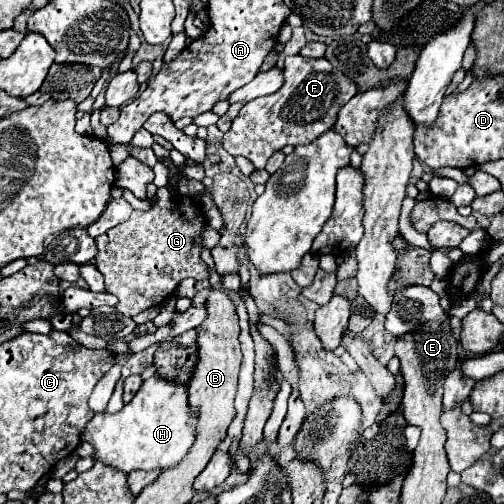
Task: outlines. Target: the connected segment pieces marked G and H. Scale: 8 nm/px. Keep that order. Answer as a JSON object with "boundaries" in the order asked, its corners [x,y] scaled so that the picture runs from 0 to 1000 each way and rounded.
{"boundaries":[[[[325,369],[313,377],[298,417],[266,417],[258,437],[190,472],[190,532],[210,556],[210,575],[238,595],[234,619],[262,631],[298,607],[329,599],[365,552],[413,552],[413,528],[397,516],[397,456],[405,444],[397,405],[377,393],[345,401],[337,373]]],[[[298,746],[286,754],[262,798],[254,798],[230,821],[187,821],[163,857],[163,869],[187,881],[187,913],[226,925],[246,937],[262,933],[306,933],[349,925],[385,877],[393,813],[373,802],[369,762]]]]}

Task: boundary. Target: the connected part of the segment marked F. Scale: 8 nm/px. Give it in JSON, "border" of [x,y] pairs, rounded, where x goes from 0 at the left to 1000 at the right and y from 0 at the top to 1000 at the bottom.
{"border":[[[571,111],[567,115],[567,131],[563,131],[563,167],[552,183],[536,187],[536,190],[520,190],[520,194],[504,194],[492,206],[484,206],[484,214],[476,218],[476,226],[464,234],[460,254],[444,266],[444,294],[452,306],[460,310],[484,310],[492,313],[508,333],[524,333],[532,313],[560,298],[563,290],[595,290],[595,286],[615,286],[623,282],[631,270],[639,270],[643,262],[651,262],[671,230],[671,218],[706,187],[706,171],[698,159],[683,155],[675,143],[663,143],[663,135],[651,127],[647,115],[603,115],[603,111]]]}

